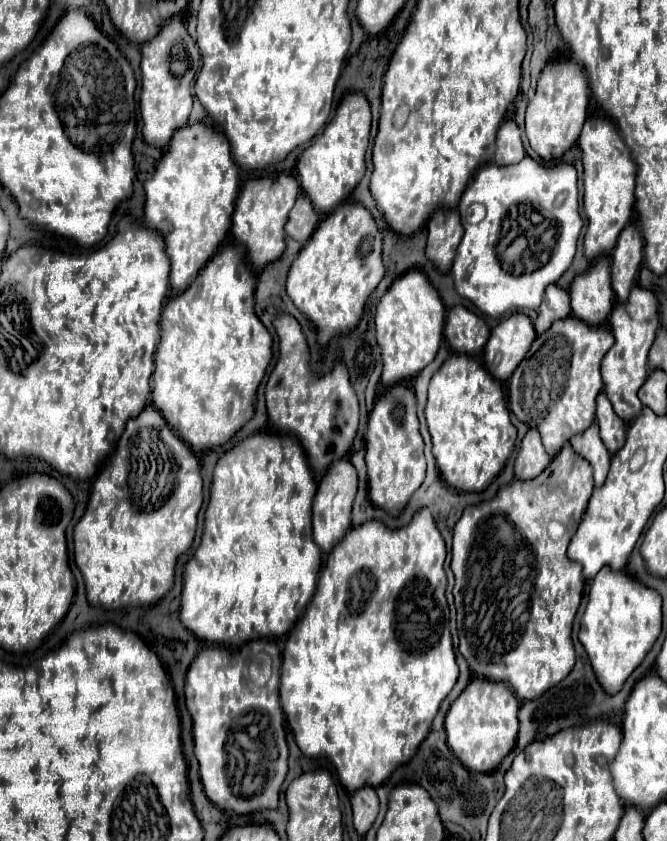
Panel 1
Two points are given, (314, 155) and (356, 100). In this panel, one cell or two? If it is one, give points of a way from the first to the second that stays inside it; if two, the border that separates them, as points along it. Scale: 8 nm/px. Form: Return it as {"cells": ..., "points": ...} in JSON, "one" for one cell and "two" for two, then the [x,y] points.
{"cells":"one","points":[[344,148],[345,114]]}

